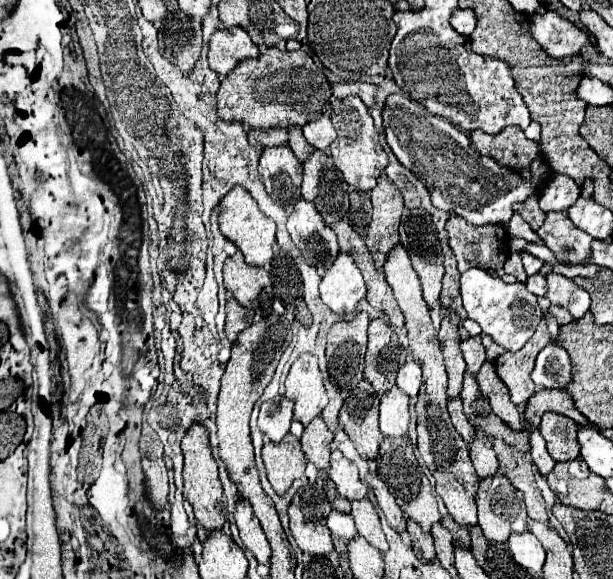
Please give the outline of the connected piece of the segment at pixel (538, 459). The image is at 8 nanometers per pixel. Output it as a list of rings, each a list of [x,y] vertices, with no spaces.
[[[525,419],[523,423],[525,423],[525,429],[531,429],[531,435],[529,435],[531,459],[533,459],[533,463],[537,465],[537,469],[539,469],[541,475],[549,475],[551,469],[555,467],[555,461],[553,461],[553,459],[549,457],[549,453],[547,453],[545,439],[543,439],[543,435],[537,431],[537,427],[531,427],[531,425],[529,425],[527,419]]]

